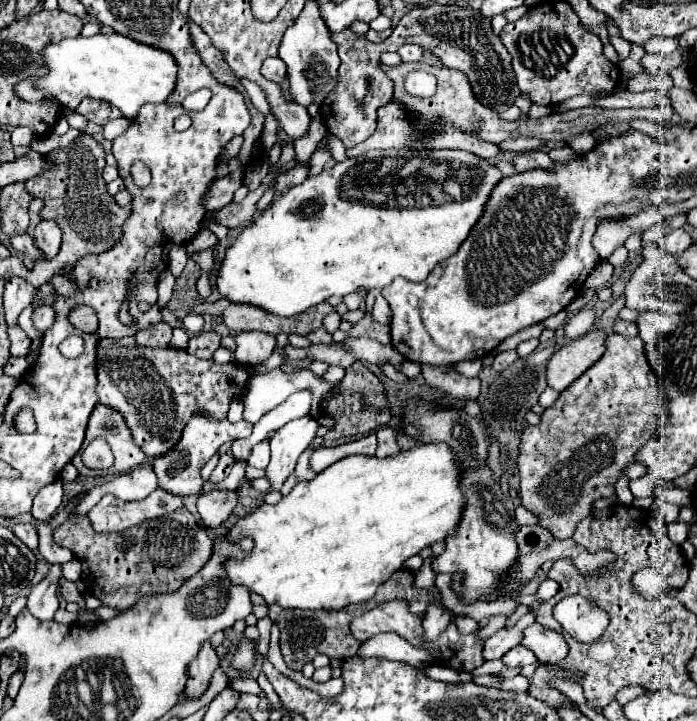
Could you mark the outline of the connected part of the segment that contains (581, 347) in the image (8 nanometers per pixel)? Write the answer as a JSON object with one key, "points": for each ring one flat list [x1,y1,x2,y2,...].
{"points":[[593,329,587,335,561,347,547,361,547,385,555,391,565,391,575,379,579,379,605,351,607,333]]}

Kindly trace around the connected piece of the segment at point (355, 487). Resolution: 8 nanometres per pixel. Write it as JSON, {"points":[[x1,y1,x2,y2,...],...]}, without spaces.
{"points":[[429,443,429,445,415,445,413,449,401,451,395,457,387,457,387,459,377,459,377,457,363,457,363,455,351,455,349,459,341,459,339,463,327,467,323,473,319,473,315,479,307,481,307,483,299,483,293,487,293,491,289,495,285,495,279,503,269,505,269,503,261,503,257,507,253,507,247,515,239,517,235,521,233,527,227,529,225,539,229,543,237,543,241,539,251,539,253,541,253,549,251,555,243,557,243,559,227,559,225,561,225,571,227,577,231,579,233,585,245,585,249,591,261,595,265,599,267,605,277,603,279,607,297,607,297,609,343,609,347,605,353,603,363,603,369,601,377,587,383,585,395,571,399,571,403,567,403,563,417,555,421,549,429,547,435,541,443,541,447,539,447,535,455,533,455,527,461,519,463,513,463,503,465,499,459,493,459,465,455,463,455,453,445,445,445,443]]}

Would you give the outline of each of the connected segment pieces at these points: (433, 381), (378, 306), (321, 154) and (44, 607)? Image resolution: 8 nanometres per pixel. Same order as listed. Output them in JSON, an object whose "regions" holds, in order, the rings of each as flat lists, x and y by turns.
{"regions":[[[422,364,421,368,422,375,429,385,445,391,455,399,477,399,480,395,480,379,467,379,454,372,453,366]],[[377,295,377,299,375,299,373,317,375,317,375,321,379,321,379,323,385,323,385,325,391,321,391,309,389,309,387,301,385,301,381,295]],[[317,149,311,157,311,171,309,175,317,175,317,171,323,171,323,167,327,163,331,163,333,157,331,157,331,151,329,149]],[[55,563,49,567,45,579,39,585,35,585,27,597,27,609,39,621,51,621,55,611,59,609,59,599,57,599,59,577,63,577,61,563]]]}

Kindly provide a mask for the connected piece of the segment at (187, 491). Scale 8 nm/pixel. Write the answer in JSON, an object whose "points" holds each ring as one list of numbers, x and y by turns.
{"points":[[195,415,195,419,191,419,191,423,187,423,187,427,185,427,181,443,177,443,177,447,173,451,169,451,167,455,153,461,153,467,155,467,155,473,157,473,157,479,159,479,159,483,157,483,159,489,173,493,173,495,179,495,179,497,195,495,203,485,203,479,199,475,203,465,217,453,217,449,225,441,249,437,251,431,253,431,253,425,246,423,245,420,231,423,227,419,215,421,215,419,207,419,203,415]]}

